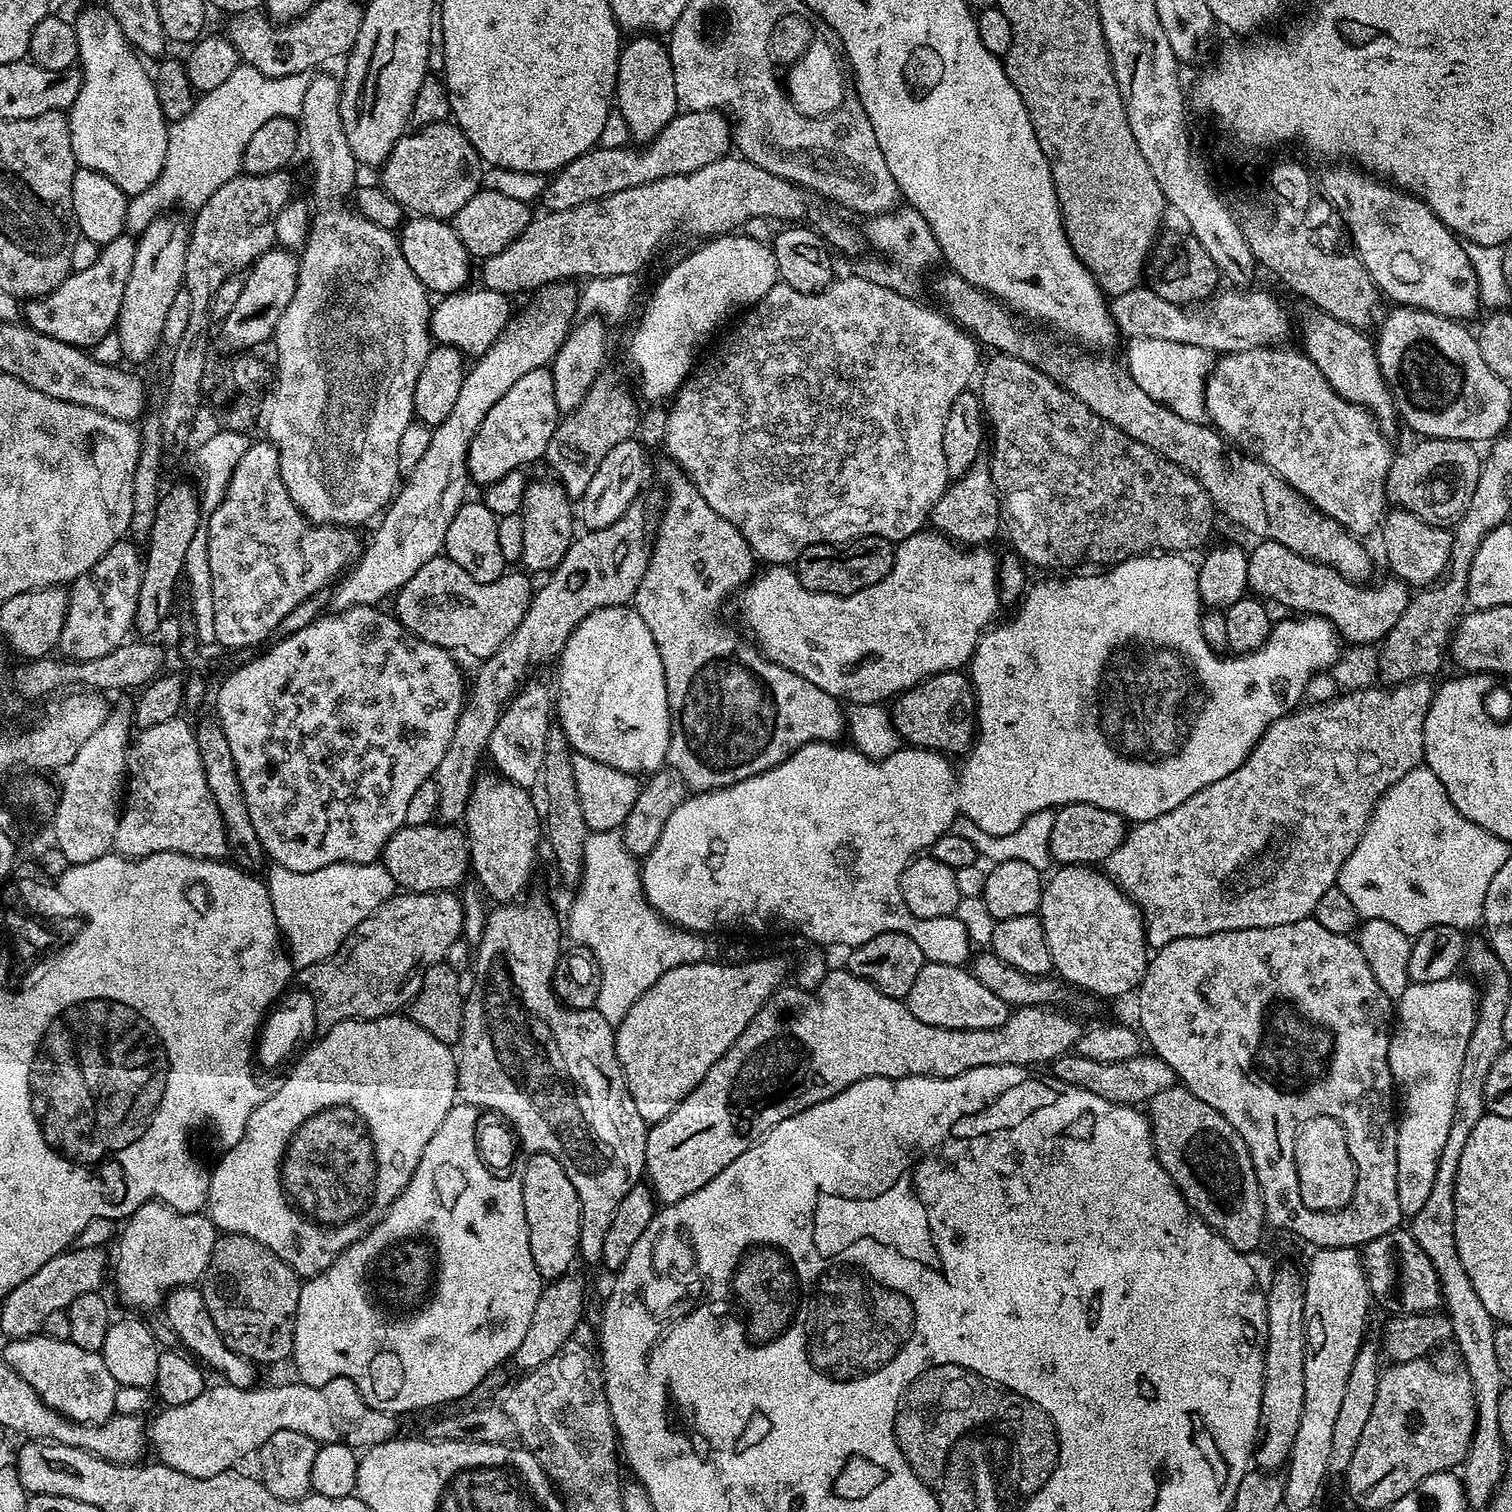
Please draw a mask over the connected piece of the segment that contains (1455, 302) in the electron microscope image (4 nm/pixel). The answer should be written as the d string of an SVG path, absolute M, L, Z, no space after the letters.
M1328 166L1328 169L1326 169L1325 172L1321 174L1321 176L1318 176L1318 188L1319 191L1330 201L1330 203L1332 203L1332 205L1336 207L1337 212L1339 212L1340 216L1344 220L1344 226L1348 230L1348 235L1354 245L1354 251L1356 255L1359 256L1361 262L1363 262L1364 265L1366 266L1366 270L1370 274L1370 278L1373 280L1373 282L1376 283L1376 287L1380 289L1381 293L1383 293L1383 295L1387 297L1387 299L1389 296L1389 298L1393 300L1391 302L1393 305L1403 306L1405 308L1417 308L1418 310L1426 310L1430 314L1438 314L1439 316L1445 316L1446 318L1450 318L1451 320L1459 320L1461 322L1468 322L1468 319L1470 319L1471 316L1474 315L1476 311L1478 310L1481 311L1482 305L1480 303L1480 299L1478 298L1478 278L1474 274L1474 266L1470 266L1470 258L1466 258L1466 250L1464 249L1464 244L1462 243L1460 237L1457 236L1455 232L1451 232L1450 229L1447 228L1446 225L1443 224L1443 222L1439 220L1439 218L1437 218L1437 216L1435 216L1435 214L1431 212L1431 210L1428 207L1426 207L1425 204L1421 202L1421 200L1417 199L1416 196L1411 195L1395 187L1361 170L1359 167L1356 166Z

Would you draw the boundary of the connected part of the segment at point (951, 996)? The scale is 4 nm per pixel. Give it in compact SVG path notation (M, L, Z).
M931 962L924 963L922 970L918 970L918 978L914 978L914 986L910 986L906 1003L914 1018L930 1026L958 1030L990 1030L994 1026L1002 1026L1010 1015L1010 1005L1002 1002L998 994L986 990L986 986L982 986L982 982L978 982L967 967L942 966Z

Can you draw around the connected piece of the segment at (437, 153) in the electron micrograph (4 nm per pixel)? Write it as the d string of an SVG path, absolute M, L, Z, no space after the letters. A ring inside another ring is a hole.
M455 123L425 124L396 141L394 150L382 165L382 187L409 213L448 220L456 216L476 192L481 191L484 170L485 165L474 146Z

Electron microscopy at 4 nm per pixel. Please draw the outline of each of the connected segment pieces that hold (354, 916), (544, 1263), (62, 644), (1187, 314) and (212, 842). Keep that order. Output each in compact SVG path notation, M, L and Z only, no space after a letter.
M383 862L331 864L322 866L322 870L310 870L309 872L286 870L286 866L277 864L272 864L269 869L266 883L270 902L274 906L274 918L276 925L280 927L286 951L297 969L308 968L311 964L317 964L333 956L339 948L344 947L344 943L348 941L348 935L363 920L370 918L398 892L398 885L394 882L394 878L390 878L390 870L386 870Z
M537 1152L527 1157L528 1165L520 1176L522 1182L522 1206L526 1210L526 1226L530 1234L530 1254L534 1254L534 1266L541 1277L559 1278L569 1271L572 1263L577 1263L580 1247L580 1203L574 1190L574 1182L566 1178L566 1170L562 1170L562 1162L558 1158L550 1158L550 1154Z
M128 538L114 542L114 546L110 546L110 550L106 550L106 554L98 558L98 562L94 562L87 574L72 581L68 593L68 613L58 645L59 651L64 651L63 655L69 661L102 658L103 655L121 647L133 635L138 610L138 590L142 586L144 573L141 549L135 547L137 545Z
M1141 286L1126 294L1111 297L1110 307L1121 337L1158 338L1166 342L1182 342L1202 346L1213 354L1245 352L1255 348L1279 345L1288 336L1288 312L1266 292L1255 290L1217 291L1211 300L1195 306L1181 306L1166 302L1151 287Z
M175 718L145 728L139 733L140 737L137 735L131 741L128 750L126 799L123 801L114 847L119 855L139 858L159 852L181 852L199 860L219 860L229 855L230 845L225 836L223 818L207 788L196 733L193 725L188 725L182 719Z

